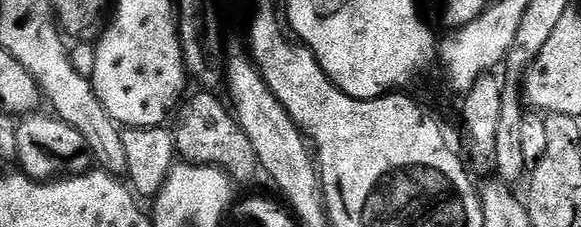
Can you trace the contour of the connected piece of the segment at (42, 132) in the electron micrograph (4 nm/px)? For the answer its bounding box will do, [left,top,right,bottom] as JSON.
[17,113,94,181]

